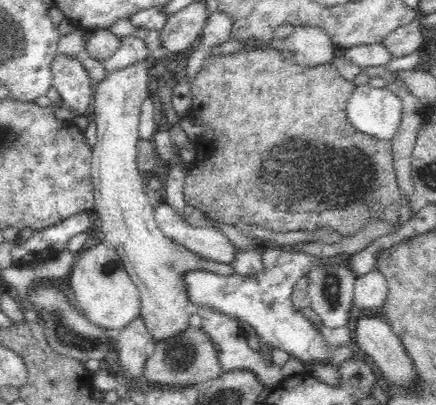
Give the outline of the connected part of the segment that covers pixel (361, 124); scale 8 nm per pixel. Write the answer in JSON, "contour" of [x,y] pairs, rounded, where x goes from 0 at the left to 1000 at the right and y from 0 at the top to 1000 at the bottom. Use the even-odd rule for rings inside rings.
{"contour":[[[846,205],[817,212],[794,259],[798,299],[828,328],[869,343],[901,346],[920,301],[922,249],[888,217],[856,217]]]}

